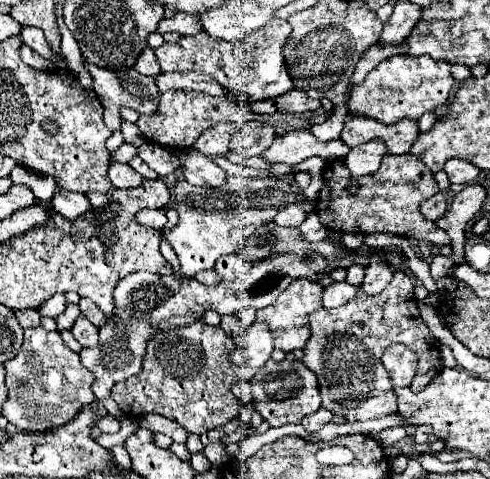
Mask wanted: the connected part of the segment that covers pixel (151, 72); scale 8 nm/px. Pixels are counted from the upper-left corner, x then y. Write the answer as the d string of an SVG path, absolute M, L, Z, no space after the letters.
M145 47L145 51L139 55L135 67L133 67L137 73L141 75L149 75L149 77L157 77L161 73L161 67L159 67L159 61L153 53L151 47Z

